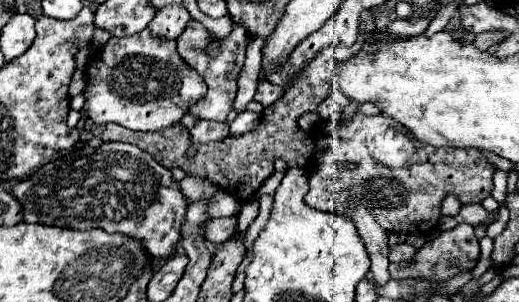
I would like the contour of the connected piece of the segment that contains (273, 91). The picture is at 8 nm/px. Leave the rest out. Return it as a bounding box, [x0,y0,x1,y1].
[253,80,283,108]

